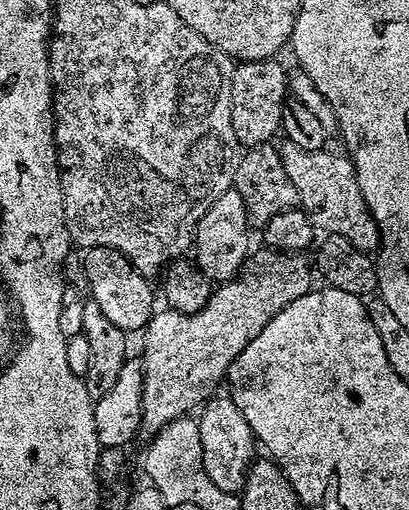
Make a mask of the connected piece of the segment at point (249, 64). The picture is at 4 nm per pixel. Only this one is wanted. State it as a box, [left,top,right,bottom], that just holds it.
[229,57,289,146]

